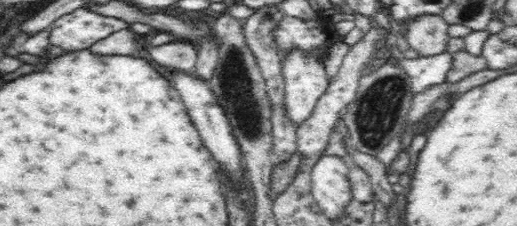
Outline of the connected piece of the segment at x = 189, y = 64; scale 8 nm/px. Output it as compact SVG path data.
M170 41L166 44L149 47L148 61L156 63L161 69L168 69L172 73L191 74L193 72L197 49L190 43Z

